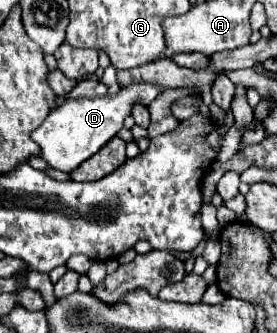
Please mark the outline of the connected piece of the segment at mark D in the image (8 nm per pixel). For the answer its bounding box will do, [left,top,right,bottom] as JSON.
[33,83,163,173]

